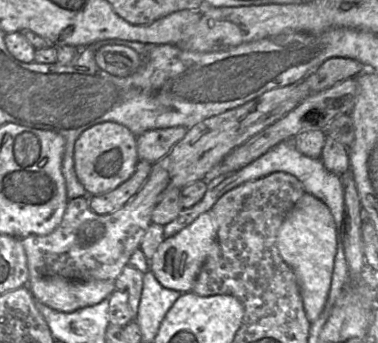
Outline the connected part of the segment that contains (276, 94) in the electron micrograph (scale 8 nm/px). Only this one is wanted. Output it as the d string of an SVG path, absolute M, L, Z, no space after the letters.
M303 79L197 123L187 130L183 139L166 156L153 164L148 179L136 195L113 213L95 213L87 197L69 200L60 225L51 234L30 235L21 239L27 256L29 280L62 277L81 282L115 281L128 265L134 251L140 248L152 224L153 210L167 191L183 189L195 181L203 180L234 148L279 121L308 97L309 86Z

